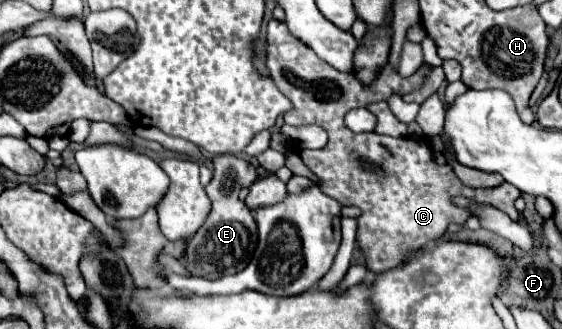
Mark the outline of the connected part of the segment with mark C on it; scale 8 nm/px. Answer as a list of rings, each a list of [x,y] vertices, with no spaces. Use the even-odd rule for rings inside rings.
[[[272,19],[270,21],[270,27],[268,27],[268,61],[266,61],[266,67],[268,67],[268,73],[272,75],[272,79],[276,81],[278,89],[294,103],[294,111],[290,111],[288,115],[284,115],[284,123],[288,125],[294,125],[294,127],[300,127],[300,125],[320,125],[326,133],[328,133],[328,143],[326,147],[322,149],[300,149],[298,155],[300,159],[304,161],[304,165],[320,179],[318,187],[320,191],[324,191],[324,195],[336,199],[338,203],[342,205],[348,205],[348,207],[358,207],[362,211],[360,217],[356,217],[358,221],[358,231],[356,231],[356,241],[366,257],[366,267],[374,273],[380,273],[380,271],[386,271],[386,269],[392,269],[396,265],[402,263],[402,257],[404,253],[412,251],[412,249],[420,249],[424,247],[426,243],[438,239],[446,227],[450,223],[458,223],[458,225],[464,225],[470,217],[470,211],[468,209],[460,209],[452,203],[454,197],[466,197],[466,199],[472,199],[476,203],[484,203],[484,205],[492,205],[500,211],[504,211],[512,221],[520,221],[522,215],[516,211],[514,207],[514,199],[520,195],[520,191],[516,187],[512,187],[510,183],[502,183],[498,187],[492,187],[492,189],[470,189],[470,187],[464,187],[460,183],[460,179],[456,179],[456,173],[452,169],[452,165],[438,165],[434,159],[432,159],[432,147],[428,145],[428,141],[424,137],[382,137],[378,133],[354,133],[346,127],[344,123],[344,115],[354,109],[354,107],[368,107],[370,103],[374,101],[384,101],[384,99],[390,99],[390,95],[406,95],[410,91],[416,91],[428,71],[432,71],[432,65],[428,63],[422,63],[422,67],[412,73],[410,77],[402,77],[400,73],[396,73],[392,69],[392,65],[384,65],[378,75],[374,77],[372,83],[368,83],[368,87],[358,79],[356,71],[352,73],[342,73],[342,71],[336,71],[330,63],[326,63],[324,59],[316,57],[316,53],[300,43],[300,39],[296,39],[284,21],[276,21]],[[382,145],[392,153],[392,155],[382,155]]]

